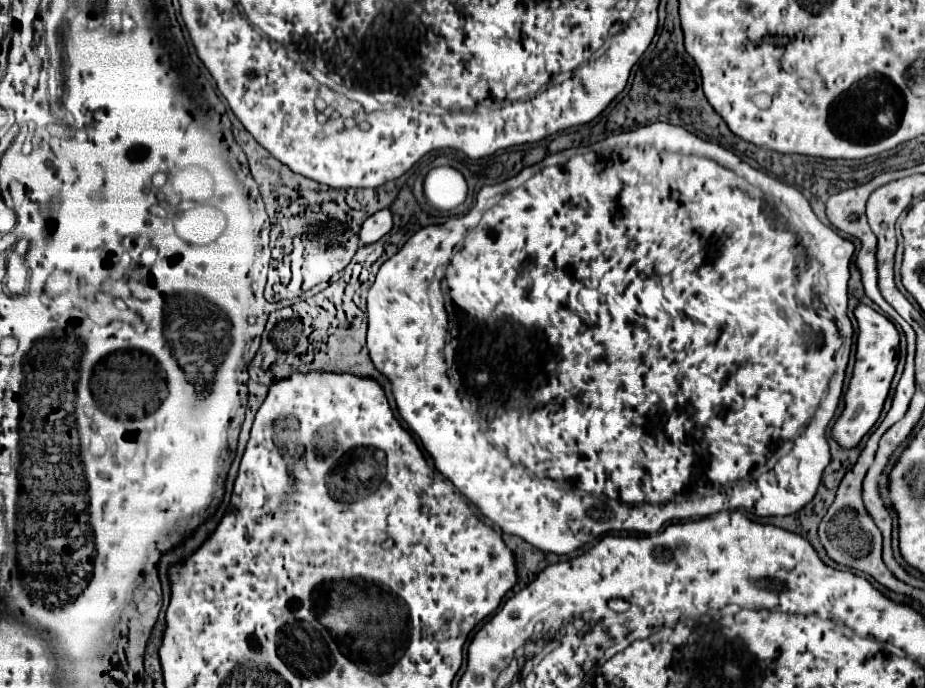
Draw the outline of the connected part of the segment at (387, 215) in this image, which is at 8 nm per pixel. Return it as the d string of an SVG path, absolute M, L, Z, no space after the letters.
M383 209L383 211L377 211L375 215L371 215L363 225L361 225L361 231L359 231L359 241L361 245L371 245L375 241L379 241L383 235L387 235L393 227L393 217L391 217L391 211L389 209Z

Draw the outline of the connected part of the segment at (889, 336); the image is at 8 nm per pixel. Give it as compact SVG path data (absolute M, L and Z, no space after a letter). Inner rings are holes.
M859 305L855 309L855 319L859 325L857 333L857 361L853 367L853 375L845 393L845 409L831 427L831 437L843 449L853 449L859 445L863 435L877 423L883 403L887 399L897 363L899 363L899 333L895 325L875 309L867 305Z

